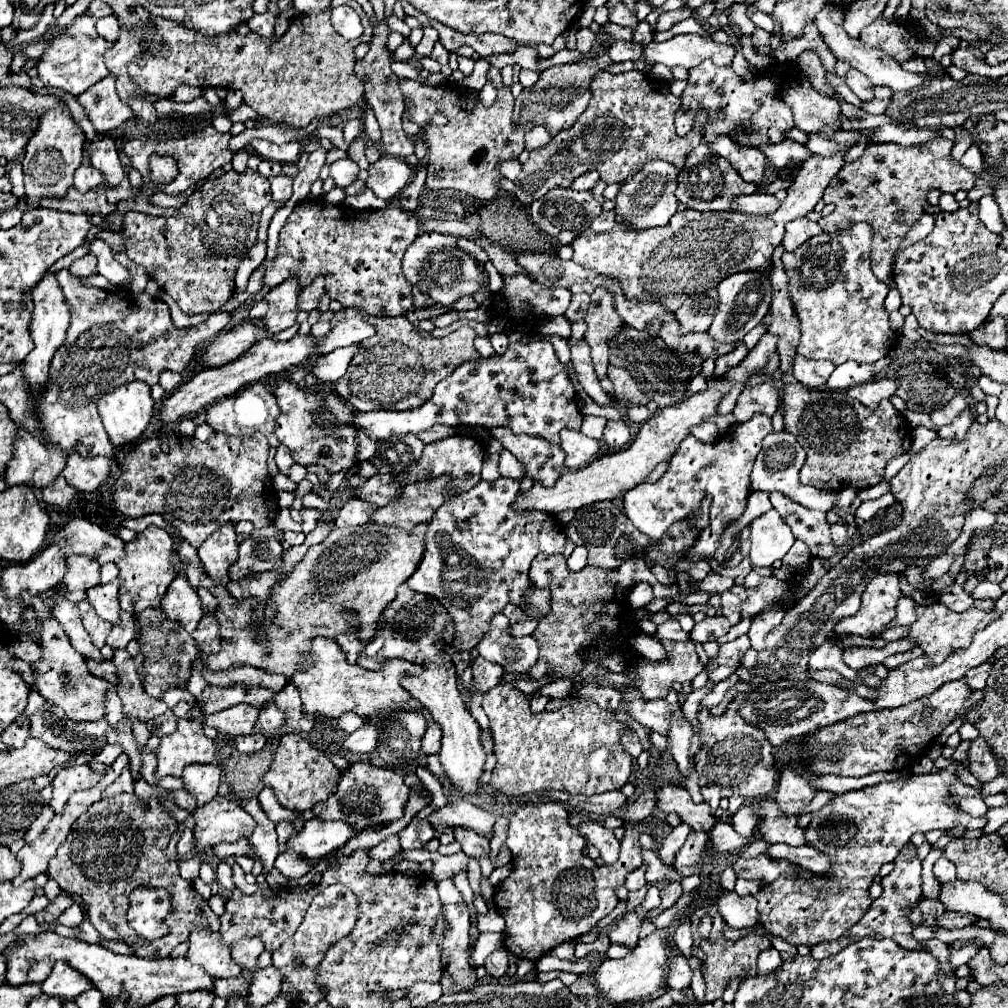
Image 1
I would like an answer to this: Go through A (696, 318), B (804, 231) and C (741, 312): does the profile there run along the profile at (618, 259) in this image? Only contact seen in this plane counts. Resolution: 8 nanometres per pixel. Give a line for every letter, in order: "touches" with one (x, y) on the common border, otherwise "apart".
A: touches (693, 295)
B: touches (788, 222)
C: touches (739, 273)

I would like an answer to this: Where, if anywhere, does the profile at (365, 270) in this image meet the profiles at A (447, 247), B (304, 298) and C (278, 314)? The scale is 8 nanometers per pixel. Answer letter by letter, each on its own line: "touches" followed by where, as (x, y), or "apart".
A: touches (401, 262)
B: touches (314, 280)
C: touches (286, 280)

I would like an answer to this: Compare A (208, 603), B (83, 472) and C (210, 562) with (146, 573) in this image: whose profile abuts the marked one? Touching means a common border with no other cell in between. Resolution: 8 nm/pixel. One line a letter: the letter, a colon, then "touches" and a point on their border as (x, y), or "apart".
A: apart
B: apart
C: apart

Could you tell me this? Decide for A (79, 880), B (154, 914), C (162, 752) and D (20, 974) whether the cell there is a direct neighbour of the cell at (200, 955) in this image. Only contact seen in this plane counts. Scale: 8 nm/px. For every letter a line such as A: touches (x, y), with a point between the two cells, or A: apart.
A: touches (202, 928)
B: apart
C: apart
D: touches (200, 966)

